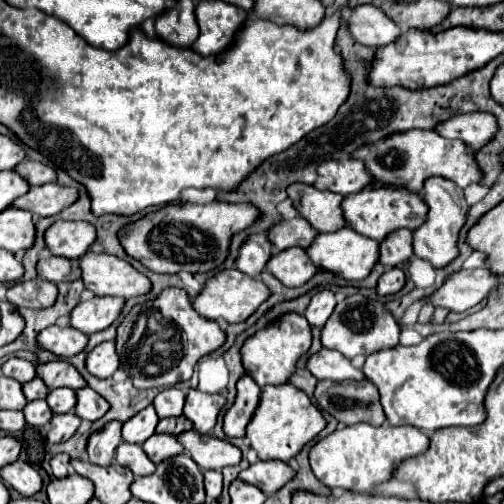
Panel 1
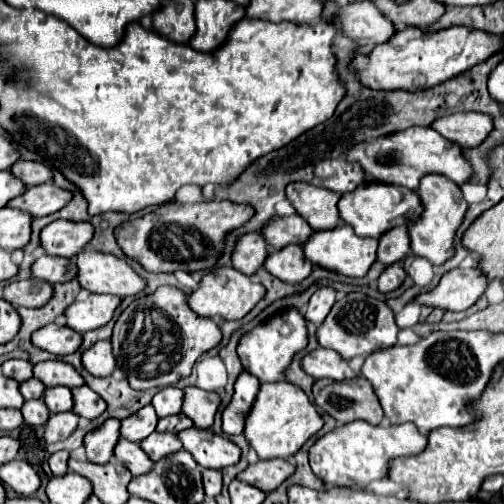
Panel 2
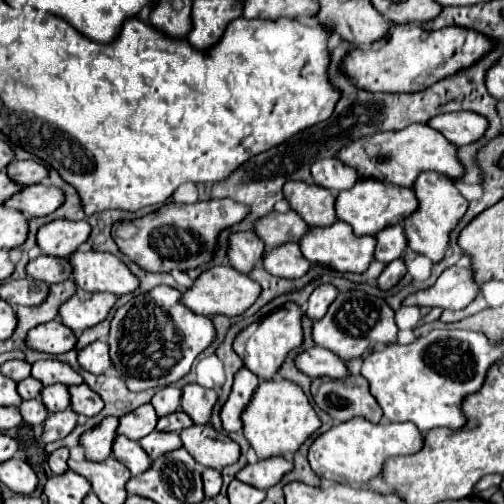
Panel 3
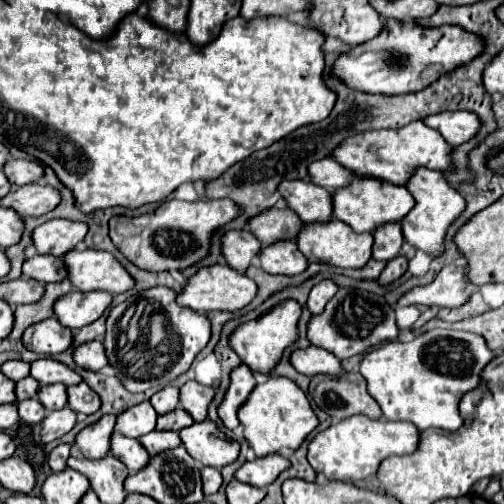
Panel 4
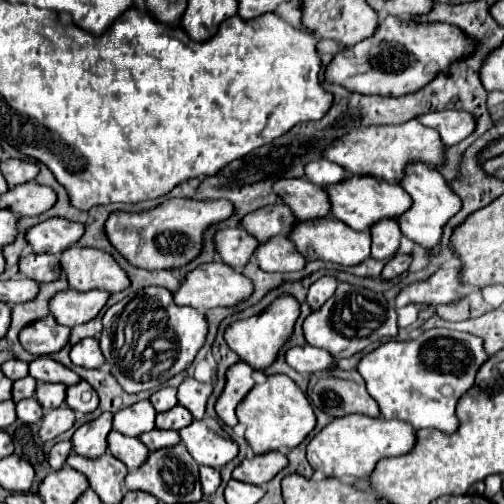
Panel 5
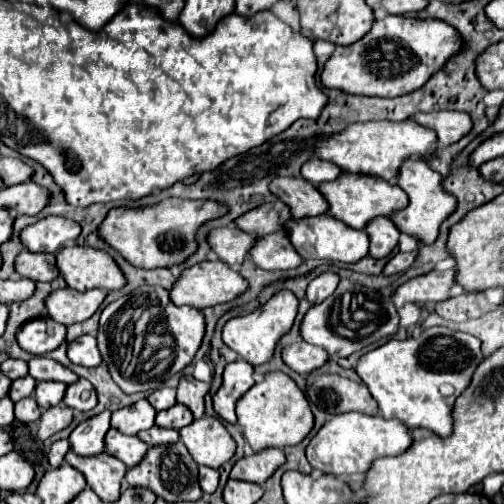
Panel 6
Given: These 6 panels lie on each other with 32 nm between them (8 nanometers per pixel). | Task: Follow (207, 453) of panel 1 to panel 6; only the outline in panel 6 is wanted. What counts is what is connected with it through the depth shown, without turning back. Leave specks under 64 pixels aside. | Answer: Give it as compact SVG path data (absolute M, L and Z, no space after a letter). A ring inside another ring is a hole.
M204 416L180 428L180 438L190 456L198 464L210 468L220 468L236 450L236 442L216 416Z

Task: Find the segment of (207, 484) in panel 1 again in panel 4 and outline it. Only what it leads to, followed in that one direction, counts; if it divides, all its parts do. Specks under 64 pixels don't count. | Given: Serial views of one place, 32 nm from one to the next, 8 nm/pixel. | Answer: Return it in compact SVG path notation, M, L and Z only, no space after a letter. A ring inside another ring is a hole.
M204 466L204 468L202 468L202 484L204 484L204 494L206 494L206 496L218 492L218 488L220 488L220 484L222 484L220 472L218 472L216 468Z

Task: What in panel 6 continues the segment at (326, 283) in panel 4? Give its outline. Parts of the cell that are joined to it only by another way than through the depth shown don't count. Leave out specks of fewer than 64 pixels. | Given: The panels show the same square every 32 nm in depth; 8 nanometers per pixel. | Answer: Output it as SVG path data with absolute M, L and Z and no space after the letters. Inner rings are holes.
M322 272L320 276L316 276L308 284L308 292L306 292L306 298L310 300L310 304L316 304L316 302L328 298L336 290L338 280L340 280L340 276L336 272Z

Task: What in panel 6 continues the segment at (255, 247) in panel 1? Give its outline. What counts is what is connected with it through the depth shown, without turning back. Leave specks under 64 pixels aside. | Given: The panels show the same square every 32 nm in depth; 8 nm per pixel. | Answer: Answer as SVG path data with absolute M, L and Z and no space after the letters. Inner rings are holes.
M214 228L208 232L208 244L218 254L218 258L226 264L242 264L244 256L252 246L252 236L242 232L240 228Z

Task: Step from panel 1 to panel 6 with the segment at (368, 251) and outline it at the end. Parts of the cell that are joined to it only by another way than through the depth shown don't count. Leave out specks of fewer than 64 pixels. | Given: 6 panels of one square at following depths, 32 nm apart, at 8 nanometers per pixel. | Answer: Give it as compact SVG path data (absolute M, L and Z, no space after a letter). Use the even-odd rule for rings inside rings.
M322 214L322 216L310 216L310 218L290 218L284 222L284 228L290 236L292 246L302 258L320 258L320 260L330 260L330 262L344 262L352 264L368 254L368 234L364 230L354 230L348 228L344 222Z

